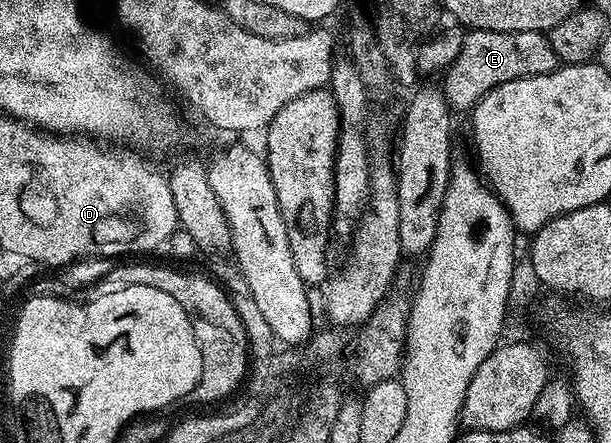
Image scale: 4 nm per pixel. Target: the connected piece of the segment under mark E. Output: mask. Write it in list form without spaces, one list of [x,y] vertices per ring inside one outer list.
[[[475,28],[465,33],[466,37],[461,37],[459,54],[450,66],[445,69],[444,77],[440,81],[442,92],[446,96],[446,102],[451,109],[466,108],[473,109],[484,94],[488,94],[497,84],[519,80],[525,76],[539,76],[548,74],[559,67],[560,61],[556,50],[552,50],[549,35],[541,32],[497,32],[496,30],[480,30]]]

